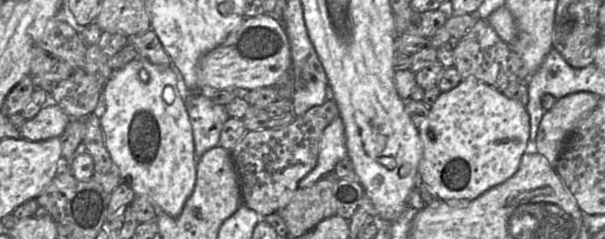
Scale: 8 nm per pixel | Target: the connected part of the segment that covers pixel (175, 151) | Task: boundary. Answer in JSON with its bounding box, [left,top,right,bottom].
[100,58,196,217]

